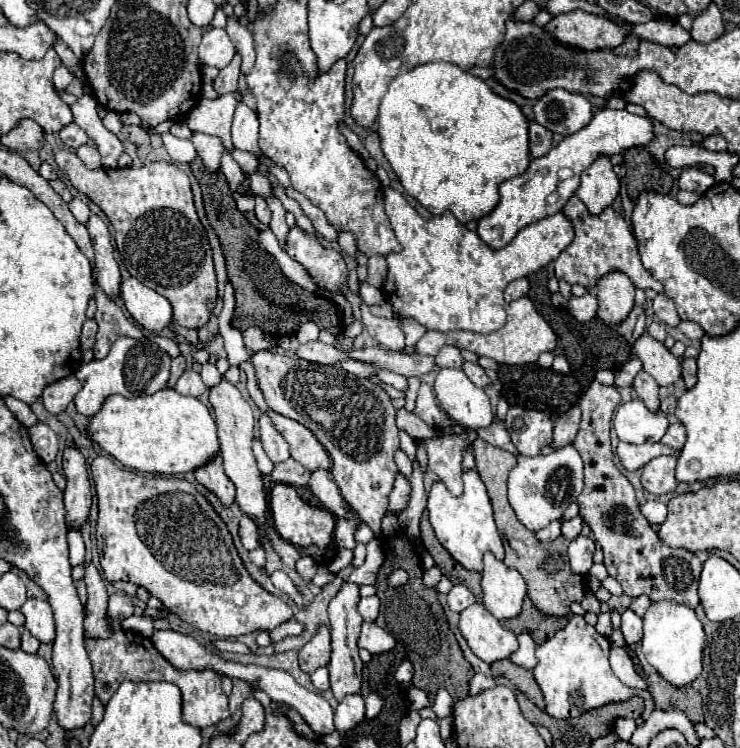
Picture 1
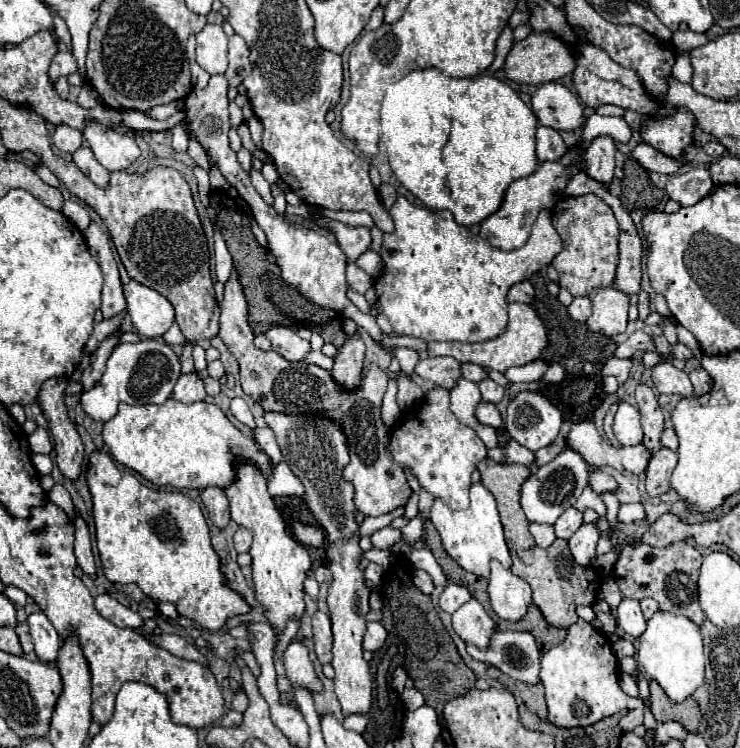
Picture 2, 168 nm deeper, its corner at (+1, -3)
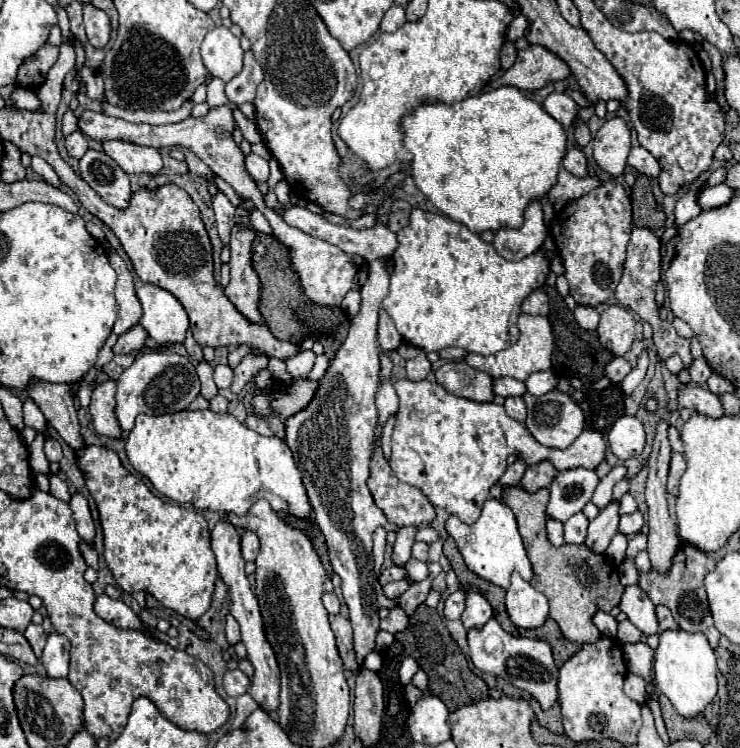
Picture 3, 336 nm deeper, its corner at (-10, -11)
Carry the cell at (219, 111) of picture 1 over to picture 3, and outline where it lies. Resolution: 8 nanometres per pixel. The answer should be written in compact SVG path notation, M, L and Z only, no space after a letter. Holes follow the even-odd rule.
M245 52L245 60L243 60L243 70L225 84L225 94L227 98L239 106L245 102L253 102L255 98L255 90L259 86L259 82L263 80L263 70L261 66L255 62L253 52Z

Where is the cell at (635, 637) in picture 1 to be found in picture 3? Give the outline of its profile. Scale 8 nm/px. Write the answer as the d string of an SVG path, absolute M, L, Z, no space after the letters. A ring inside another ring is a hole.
M637 584L625 588L619 608L627 614L627 618L643 634L651 636L651 634L657 634L659 632L659 624L657 624L657 618L655 618L655 604L647 596L647 592L643 592Z

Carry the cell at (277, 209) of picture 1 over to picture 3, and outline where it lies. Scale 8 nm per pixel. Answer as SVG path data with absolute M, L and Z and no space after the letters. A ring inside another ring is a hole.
M253 152L245 154L245 168L247 168L247 172L251 174L253 180L257 180L257 182L267 182L269 164L267 164L267 160L263 160L261 156L257 156L257 154L253 154Z

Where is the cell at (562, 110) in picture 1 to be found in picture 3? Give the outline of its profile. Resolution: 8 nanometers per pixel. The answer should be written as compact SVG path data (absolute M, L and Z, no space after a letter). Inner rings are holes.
M553 92L545 98L543 108L565 128L569 128L573 124L573 120L577 118L577 104L571 96L563 94L563 92Z

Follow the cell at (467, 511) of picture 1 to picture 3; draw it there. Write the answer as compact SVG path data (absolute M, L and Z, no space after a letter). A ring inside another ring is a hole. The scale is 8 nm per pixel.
M489 498L483 506L481 518L475 524L467 526L457 516L449 516L449 520L445 522L445 528L455 538L457 548L459 548L467 568L473 570L477 576L485 578L487 582L493 582L501 588L509 588L513 572L519 572L523 576L523 580L533 578L533 568L527 558L523 540L519 536L515 514L511 512L511 508L507 504Z

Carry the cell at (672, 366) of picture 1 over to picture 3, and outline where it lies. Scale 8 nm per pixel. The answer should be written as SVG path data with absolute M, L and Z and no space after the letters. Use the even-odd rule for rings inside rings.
M681 386L679 388L679 404L685 408L691 408L699 414L711 416L711 418L719 418L723 416L723 404L721 398L711 394L709 390L701 388L701 386Z

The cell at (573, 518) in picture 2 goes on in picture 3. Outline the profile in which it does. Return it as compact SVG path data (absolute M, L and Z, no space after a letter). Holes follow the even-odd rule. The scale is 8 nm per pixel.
M577 512L565 522L565 542L567 544L583 544L587 536L587 524L589 520L585 518L583 512Z

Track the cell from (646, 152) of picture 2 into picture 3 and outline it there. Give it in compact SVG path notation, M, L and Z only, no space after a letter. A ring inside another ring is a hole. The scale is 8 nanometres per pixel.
M637 146L637 148L631 148L631 152L629 152L629 158L627 158L627 164L629 166L633 166L637 172L641 172L641 174L645 174L645 176L659 176L659 172L661 172L661 166L659 166L659 162L645 150L645 148L641 148L641 146Z

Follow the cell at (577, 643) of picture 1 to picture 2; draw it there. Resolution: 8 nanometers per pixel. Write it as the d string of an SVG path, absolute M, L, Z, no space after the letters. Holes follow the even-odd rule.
M578 620L568 628L568 636L562 644L550 648L542 656L540 682L546 688L548 720L556 726L590 726L606 716L612 716L624 708L628 714L622 718L622 730L632 732L644 722L644 704L640 698L630 698L618 686L618 660L612 650L612 642L604 632L592 628L588 622Z

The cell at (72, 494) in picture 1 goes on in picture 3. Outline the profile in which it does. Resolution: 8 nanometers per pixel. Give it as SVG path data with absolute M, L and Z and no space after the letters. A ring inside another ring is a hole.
M31 380L27 384L29 396L45 414L47 422L59 432L59 436L73 448L83 448L81 426L77 420L77 412L73 406L73 394L69 384L51 384L41 380Z

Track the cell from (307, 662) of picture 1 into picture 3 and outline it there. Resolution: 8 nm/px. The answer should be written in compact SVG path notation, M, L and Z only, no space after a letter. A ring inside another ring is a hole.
M337 614L337 616L333 616L333 620L331 620L331 628L333 628L333 632L335 632L337 648L339 648L339 654L341 654L341 658L343 658L345 668L357 672L357 670L359 670L359 664L357 664L355 648L353 648L353 628L351 628L351 622L349 622L347 618L343 618L341 614Z

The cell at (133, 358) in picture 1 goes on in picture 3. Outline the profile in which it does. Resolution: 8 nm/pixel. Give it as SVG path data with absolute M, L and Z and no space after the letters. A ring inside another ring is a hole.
M143 352L123 370L117 380L117 420L125 432L131 432L135 418L143 414L173 414L185 410L199 396L199 378L189 358L171 352Z

